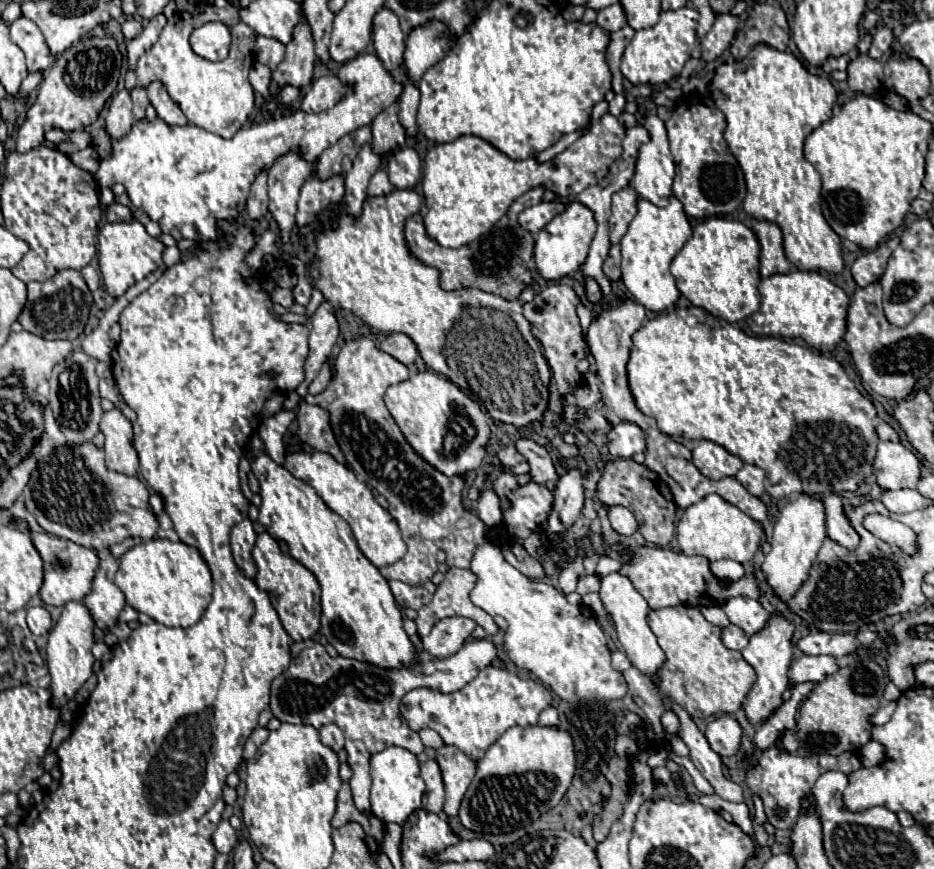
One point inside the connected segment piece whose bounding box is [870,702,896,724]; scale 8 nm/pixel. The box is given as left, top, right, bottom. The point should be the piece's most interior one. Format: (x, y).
(883, 715)

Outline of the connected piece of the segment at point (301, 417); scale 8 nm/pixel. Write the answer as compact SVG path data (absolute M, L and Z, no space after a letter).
M300 404L296 422L298 430L294 432L294 436L296 440L300 440L300 444L308 444L312 450L318 452L328 452L334 460L348 466L344 454L340 452L340 446L336 444L332 426L328 424L328 412L324 412L324 408L314 404Z

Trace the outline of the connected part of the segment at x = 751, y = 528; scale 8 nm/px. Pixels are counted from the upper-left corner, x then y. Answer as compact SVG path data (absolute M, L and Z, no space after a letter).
M710 494L702 498L698 504L692 504L684 510L676 528L676 538L678 538L680 550L688 556L698 554L708 560L730 558L744 564L752 560L752 556L756 554L762 540L762 528L756 520L752 520L734 504L726 502L722 496Z

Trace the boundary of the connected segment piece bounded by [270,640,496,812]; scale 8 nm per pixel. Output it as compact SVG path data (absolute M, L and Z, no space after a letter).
M316 640L294 642L290 646L290 654L290 666L272 682L272 714L280 722L290 724L310 724L316 728L328 722L336 724L344 732L344 750L348 752L348 764L354 770L354 776L350 780L354 804L360 812L370 812L370 756L388 748L390 744L406 744L404 748L410 752L420 752L422 748L420 740L418 746L416 740L404 742L404 720L400 716L400 700L404 692L410 692L414 688L432 688L444 694L456 692L494 660L496 646L488 640L468 640L456 654L448 658L420 662L400 670L384 670L368 662L358 662L342 656L332 658Z

